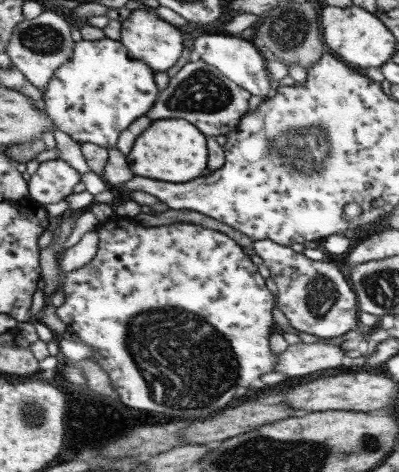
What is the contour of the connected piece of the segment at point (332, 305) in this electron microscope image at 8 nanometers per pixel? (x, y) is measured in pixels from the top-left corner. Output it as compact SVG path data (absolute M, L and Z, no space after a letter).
M271 240L255 241L252 247L269 270L277 289L276 306L293 329L321 339L339 337L351 329L358 329L356 297L350 283L339 271L339 265L328 260L307 259L302 252L296 253L289 246Z

